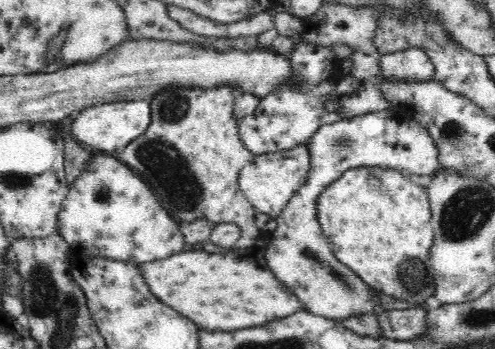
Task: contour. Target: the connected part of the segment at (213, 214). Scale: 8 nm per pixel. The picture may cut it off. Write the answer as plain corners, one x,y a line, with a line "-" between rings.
225,84
219,85
219,88
168,87
150,99
152,113
148,129
127,145
119,154
119,160
143,176
143,180
153,188
161,206
171,212
177,222
205,216
213,226
235,223
242,232
235,248
244,250
253,246
261,232
255,225
257,210
239,188
238,178
243,166
252,160
254,154
243,144
238,131
238,119
234,115
237,91

